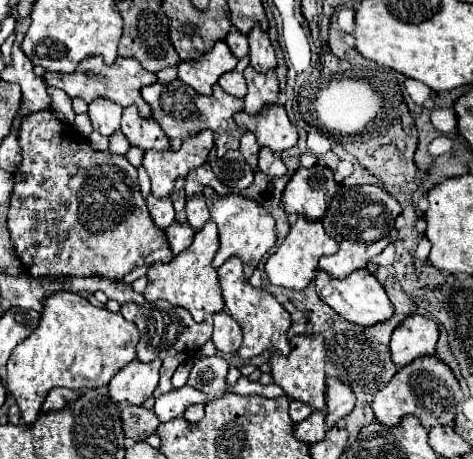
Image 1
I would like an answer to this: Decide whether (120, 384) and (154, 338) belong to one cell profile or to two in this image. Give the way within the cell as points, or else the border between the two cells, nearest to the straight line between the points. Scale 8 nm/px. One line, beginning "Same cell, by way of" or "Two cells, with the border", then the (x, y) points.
Two cells, with the border (137, 358), (140, 359), (142, 362), (153, 362), (155, 359), (162, 361), (162, 367), (160, 370), (160, 381), (155, 391), (153, 391), (153, 396)

